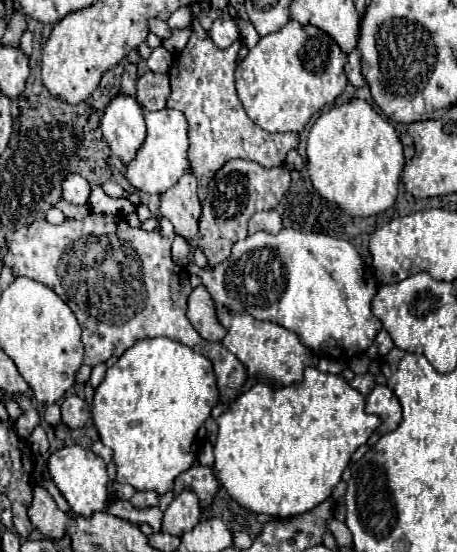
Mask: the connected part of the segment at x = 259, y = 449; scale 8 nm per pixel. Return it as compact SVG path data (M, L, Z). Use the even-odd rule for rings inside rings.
M309 366L301 382L281 388L269 382L251 386L235 402L231 402L227 412L217 418L217 426L219 436L215 450L215 472L229 496L251 512L273 518L291 518L309 512L331 496L351 460L351 454L357 450L357 446L365 444L379 426L379 416L369 416L365 412L365 396L351 388L343 376L325 374Z

